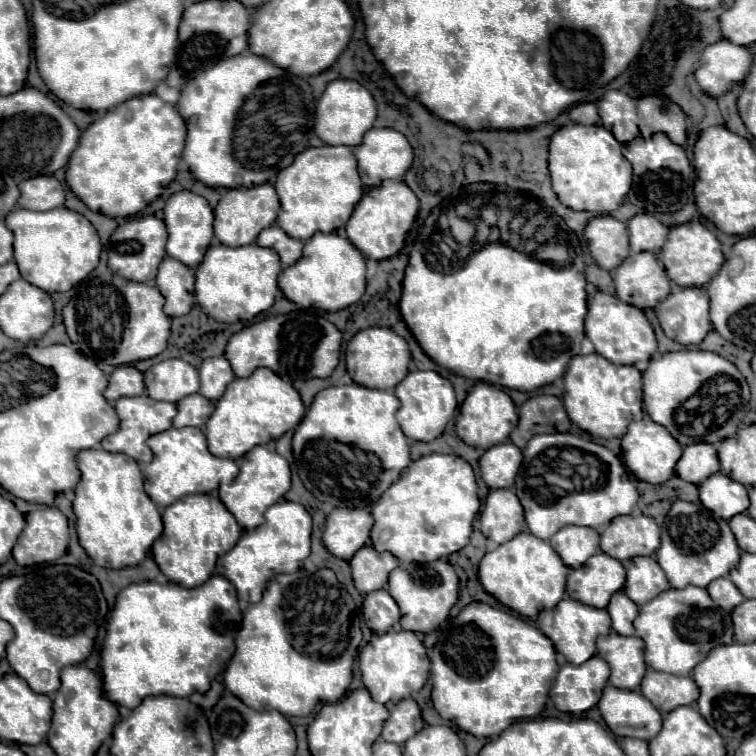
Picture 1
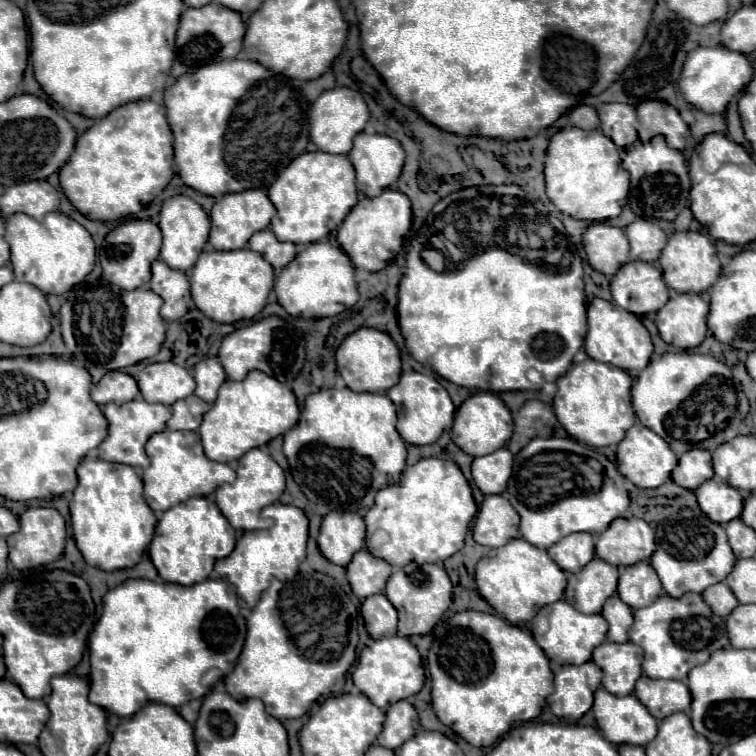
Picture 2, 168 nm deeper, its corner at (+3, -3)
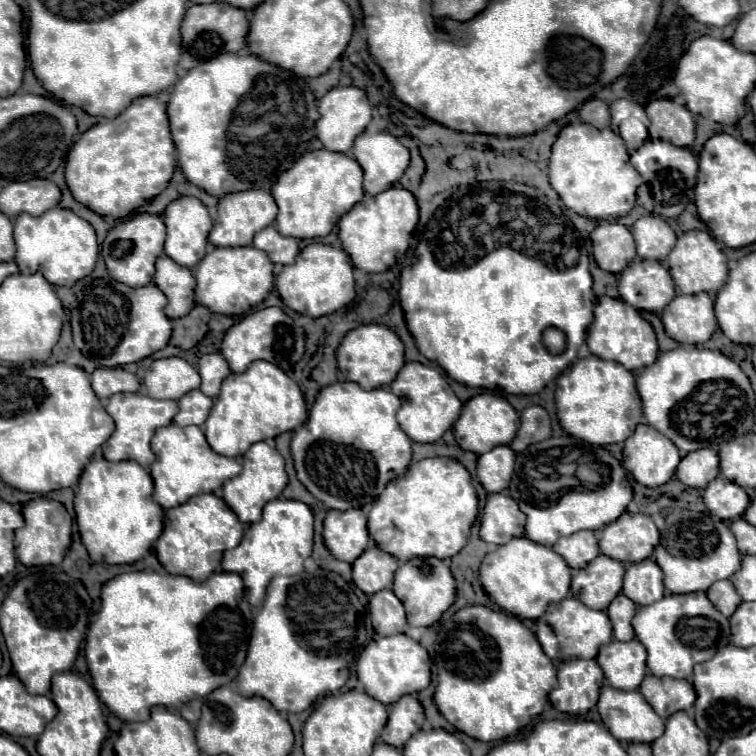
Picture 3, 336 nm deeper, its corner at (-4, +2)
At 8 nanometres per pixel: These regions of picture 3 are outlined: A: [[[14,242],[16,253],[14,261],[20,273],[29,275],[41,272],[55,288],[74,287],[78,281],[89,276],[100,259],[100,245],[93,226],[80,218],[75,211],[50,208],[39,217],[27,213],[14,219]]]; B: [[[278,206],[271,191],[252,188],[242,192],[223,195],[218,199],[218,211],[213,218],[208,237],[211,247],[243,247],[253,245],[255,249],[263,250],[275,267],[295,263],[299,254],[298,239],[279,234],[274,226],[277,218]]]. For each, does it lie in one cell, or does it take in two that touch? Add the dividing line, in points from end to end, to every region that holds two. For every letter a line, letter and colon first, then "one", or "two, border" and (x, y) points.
A: one
B: two, border (273, 225), (267, 225), (260, 229), (252, 237), (252, 244)

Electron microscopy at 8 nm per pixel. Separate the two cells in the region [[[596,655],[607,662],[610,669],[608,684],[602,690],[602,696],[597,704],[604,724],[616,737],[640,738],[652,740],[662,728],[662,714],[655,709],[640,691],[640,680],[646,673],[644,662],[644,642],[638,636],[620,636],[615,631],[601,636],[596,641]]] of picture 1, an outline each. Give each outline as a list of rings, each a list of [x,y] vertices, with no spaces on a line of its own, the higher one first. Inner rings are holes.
[[[615,631],[601,636],[596,641],[596,655],[607,662],[610,669],[608,683],[615,688],[631,691],[640,691],[640,680],[646,673],[644,662],[644,642],[638,636],[620,636]]]
[[[608,683],[597,704],[604,724],[616,737],[652,740],[662,728],[662,714],[641,691],[615,688]]]

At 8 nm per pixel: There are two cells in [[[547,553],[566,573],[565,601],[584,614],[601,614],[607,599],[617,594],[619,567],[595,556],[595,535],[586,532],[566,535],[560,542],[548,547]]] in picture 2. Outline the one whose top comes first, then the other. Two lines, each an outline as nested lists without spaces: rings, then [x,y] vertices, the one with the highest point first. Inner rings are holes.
[[[576,532],[548,547],[547,553],[565,573],[576,573],[595,558],[595,535]]]
[[[595,556],[579,572],[566,573],[564,599],[584,614],[601,614],[607,599],[617,594],[619,567]]]

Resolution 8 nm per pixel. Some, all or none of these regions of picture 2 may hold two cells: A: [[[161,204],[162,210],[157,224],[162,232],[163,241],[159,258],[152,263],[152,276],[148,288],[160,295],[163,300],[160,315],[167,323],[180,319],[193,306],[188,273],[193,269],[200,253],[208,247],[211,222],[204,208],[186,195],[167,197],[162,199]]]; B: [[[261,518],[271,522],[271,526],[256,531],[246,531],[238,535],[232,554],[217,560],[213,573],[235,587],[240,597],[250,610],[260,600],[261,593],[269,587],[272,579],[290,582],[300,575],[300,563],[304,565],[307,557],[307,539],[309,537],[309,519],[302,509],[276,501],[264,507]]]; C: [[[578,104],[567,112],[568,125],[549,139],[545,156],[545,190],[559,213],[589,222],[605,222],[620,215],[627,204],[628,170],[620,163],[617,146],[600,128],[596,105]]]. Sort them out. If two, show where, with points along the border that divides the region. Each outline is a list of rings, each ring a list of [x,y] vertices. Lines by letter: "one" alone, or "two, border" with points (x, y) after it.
A: two, border (158, 258), (161, 258), (169, 266), (187, 273)
B: one
C: two, border (568, 125), (583, 128), (598, 130)

